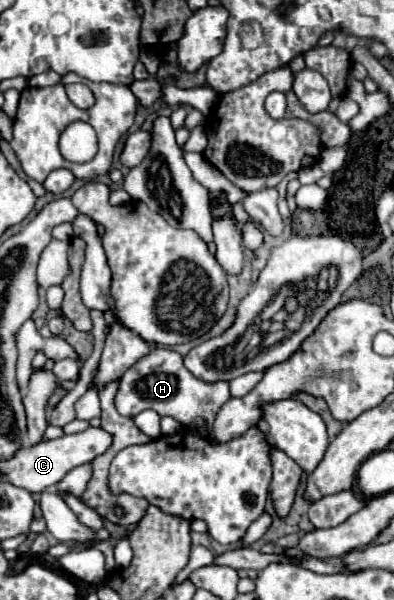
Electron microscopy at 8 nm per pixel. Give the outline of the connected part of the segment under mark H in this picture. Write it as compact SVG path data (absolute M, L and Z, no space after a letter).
M153 348L147 356L143 356L135 366L131 366L121 376L119 390L115 394L115 406L123 416L129 418L151 408L159 416L175 418L181 426L189 430L199 430L201 434L209 434L215 414L229 398L231 398L229 382L205 384L183 366L183 358L177 352L169 348Z

